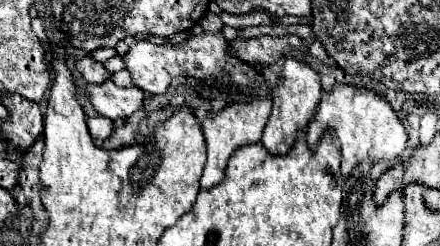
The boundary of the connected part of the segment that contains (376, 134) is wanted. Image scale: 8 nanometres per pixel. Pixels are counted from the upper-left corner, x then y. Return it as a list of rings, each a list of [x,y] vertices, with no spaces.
[[[336,83],[332,91],[326,91],[318,109],[314,111],[314,117],[308,123],[308,143],[314,147],[322,133],[328,129],[328,125],[336,131],[340,139],[340,151],[342,151],[342,175],[348,177],[358,161],[370,157],[372,161],[380,161],[384,165],[390,165],[398,161],[398,157],[406,149],[406,129],[386,97],[382,97],[372,87],[358,87],[358,85],[346,85]]]

